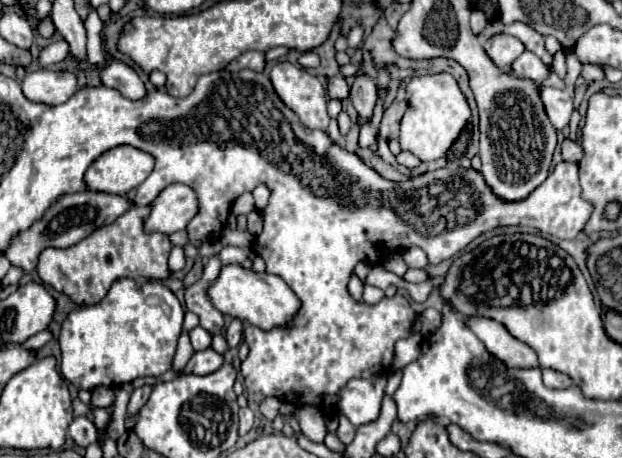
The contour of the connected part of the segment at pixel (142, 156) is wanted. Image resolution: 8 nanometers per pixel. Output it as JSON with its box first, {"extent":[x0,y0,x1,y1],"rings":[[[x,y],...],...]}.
{"extent":[86,146,154,196],"rings":[[[116,146],[116,150],[108,150],[104,152],[90,168],[86,174],[86,186],[88,190],[96,190],[96,192],[108,192],[108,194],[120,194],[126,196],[130,190],[138,188],[148,174],[154,168],[154,156],[148,152],[142,152],[138,148],[132,146]]]}

